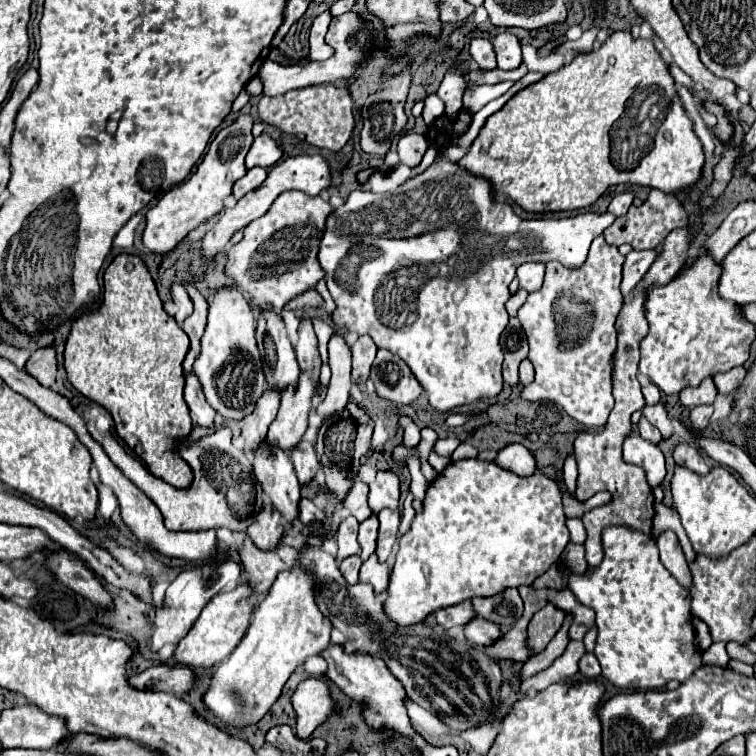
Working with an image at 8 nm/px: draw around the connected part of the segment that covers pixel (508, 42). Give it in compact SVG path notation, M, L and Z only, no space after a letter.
M501 32L491 40L491 44L495 48L497 66L501 70L513 70L521 64L521 44L513 34Z

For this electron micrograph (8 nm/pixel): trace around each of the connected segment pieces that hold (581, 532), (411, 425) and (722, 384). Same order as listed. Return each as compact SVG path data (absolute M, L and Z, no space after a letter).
M567 520L567 528L571 532L571 542L575 544L583 544L585 542L585 528L583 528L583 522L581 520Z
M401 416L399 418L399 426L403 430L403 444L405 446L415 446L419 442L419 426L409 418L409 416Z
M737 366L737 368L733 368L733 370L725 372L725 374L715 374L713 382L715 382L719 394L731 394L735 388L739 388L743 378L745 378L745 368Z

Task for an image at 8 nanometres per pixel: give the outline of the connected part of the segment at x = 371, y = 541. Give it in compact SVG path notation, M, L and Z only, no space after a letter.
M375 516L367 518L359 524L359 546L361 546L361 560L367 560L375 552L375 540L377 540L377 528L379 522Z

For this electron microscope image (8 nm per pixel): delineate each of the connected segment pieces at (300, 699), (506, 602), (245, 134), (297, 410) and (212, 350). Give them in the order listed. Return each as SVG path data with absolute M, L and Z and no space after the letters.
M309 678L297 686L293 694L293 708L297 712L297 734L301 738L309 738L337 706L329 696L327 684L319 678Z
M505 588L505 592L499 592L497 596L473 598L471 604L477 616L495 622L501 628L511 628L523 614L523 600L517 588Z
M239 116L231 126L219 130L219 134L209 142L203 162L197 166L197 172L191 174L185 182L173 186L149 212L145 220L145 230L141 234L141 242L153 254L171 252L191 230L195 230L201 222L213 218L223 210L225 198L231 194L233 184L245 176L245 154L253 142L251 136L253 118Z
M307 372L301 374L299 386L293 392L291 388L281 396L281 408L277 418L269 426L267 444L271 448L281 448L289 454L293 444L301 442L301 436L307 430L307 418L313 410L313 396L317 398L321 384L313 382Z
M219 288L207 294L209 318L201 338L201 354L193 372L201 380L203 394L225 420L243 420L253 412L261 392L265 392L265 376L261 372L261 356L255 342L255 314L237 288Z

